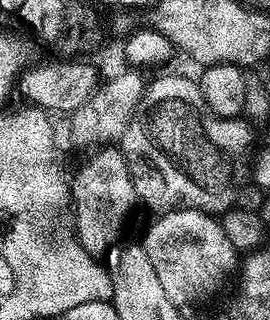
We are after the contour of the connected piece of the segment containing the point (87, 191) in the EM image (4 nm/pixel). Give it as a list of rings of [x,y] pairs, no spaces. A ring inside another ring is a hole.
[[[105,146],[94,152],[97,153],[71,176],[71,191],[77,241],[83,246],[83,250],[87,250],[87,254],[101,258],[118,243],[117,235],[120,234],[129,211],[132,210],[133,204],[138,203],[138,199],[133,179],[129,176],[125,155],[120,147]]]

